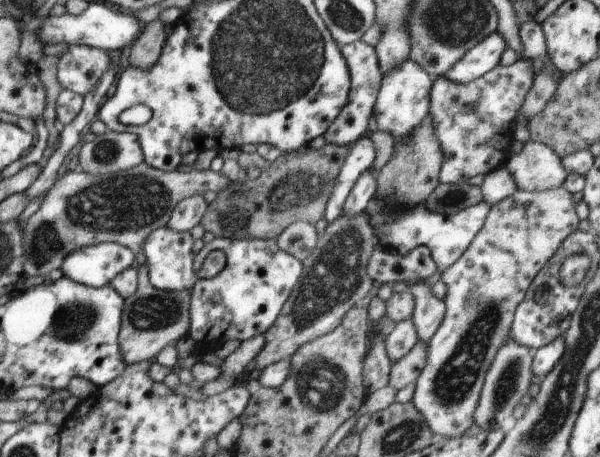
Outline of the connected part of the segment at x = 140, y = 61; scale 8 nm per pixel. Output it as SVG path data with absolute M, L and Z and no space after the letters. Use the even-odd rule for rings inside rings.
M160 17L145 24L131 46L129 66L136 66L148 70L160 58L162 48L166 42L166 28Z

